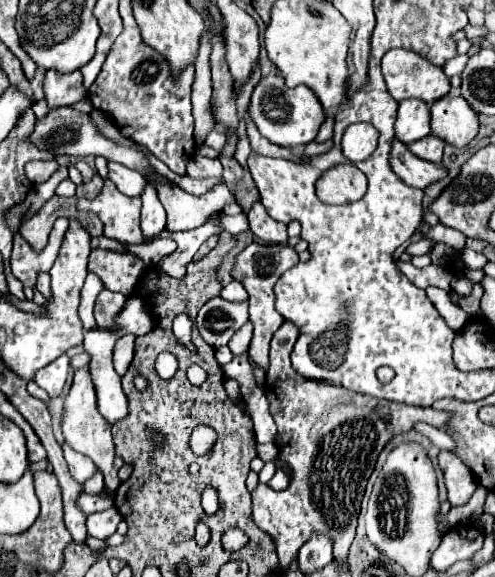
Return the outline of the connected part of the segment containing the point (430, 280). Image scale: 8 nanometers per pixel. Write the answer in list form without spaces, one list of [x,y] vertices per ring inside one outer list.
[[[397,260],[397,268],[417,286],[417,288],[427,288],[427,286],[439,286],[443,290],[449,290],[451,286],[451,278],[453,278],[453,272],[451,270],[445,270],[443,266],[427,266],[427,268],[415,268],[411,262],[403,262],[403,260]]]

